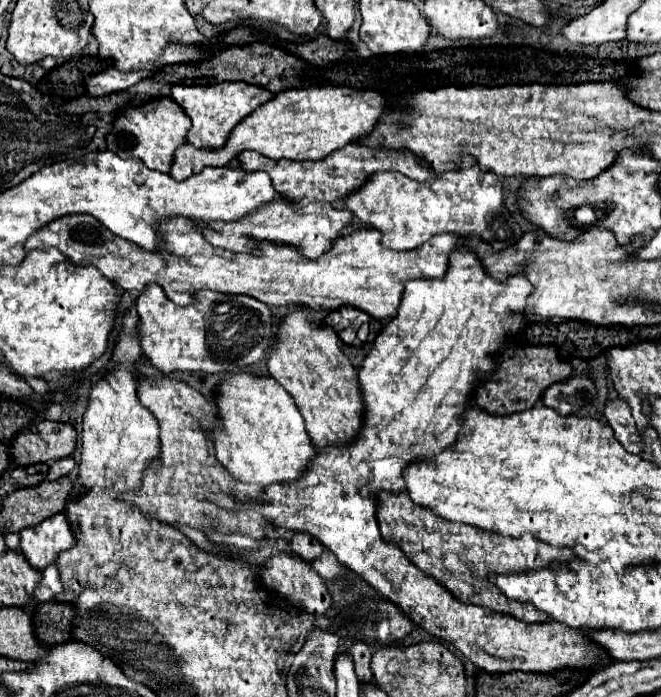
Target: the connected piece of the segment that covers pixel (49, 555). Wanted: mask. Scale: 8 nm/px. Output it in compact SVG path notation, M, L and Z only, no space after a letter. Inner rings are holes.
M63 512L51 516L49 520L43 520L33 528L25 528L19 534L21 552L37 570L43 570L53 564L59 552L73 548L77 542L73 536L73 528L69 528L69 518Z

